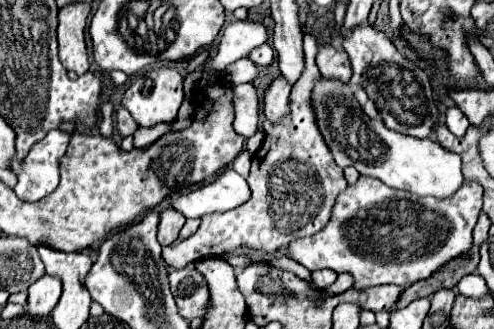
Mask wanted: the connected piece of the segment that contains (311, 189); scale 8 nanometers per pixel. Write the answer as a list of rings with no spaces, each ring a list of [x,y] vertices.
[[[305,34],[305,72],[291,90],[291,114],[281,124],[263,122],[265,140],[253,156],[251,164],[251,200],[223,214],[201,216],[199,230],[177,244],[163,248],[163,260],[173,268],[185,268],[187,262],[195,262],[207,256],[223,256],[239,246],[255,248],[265,254],[275,254],[287,248],[293,240],[311,236],[331,218],[335,198],[347,188],[343,170],[335,164],[319,128],[317,114],[311,102],[311,90],[319,82],[321,74],[315,64],[319,42],[313,34]]]

